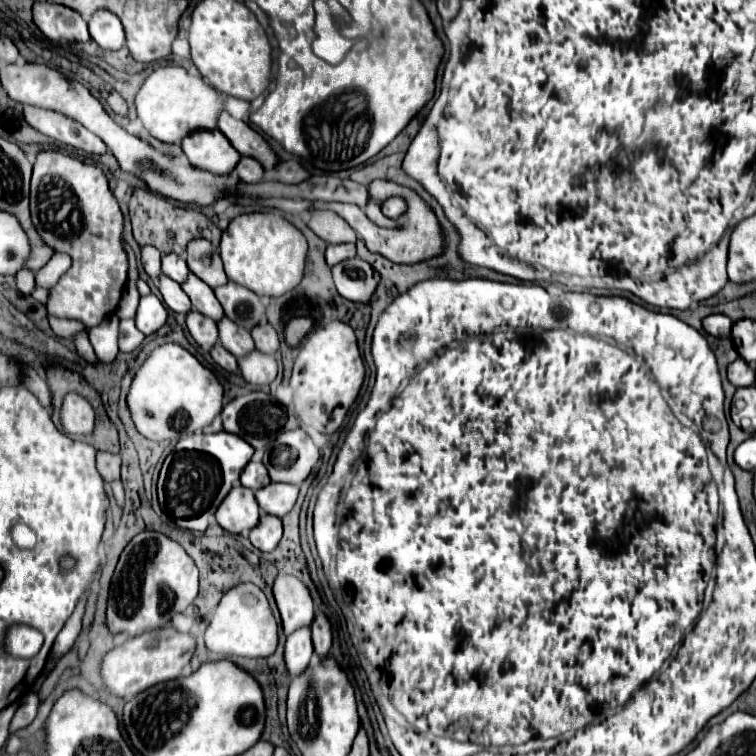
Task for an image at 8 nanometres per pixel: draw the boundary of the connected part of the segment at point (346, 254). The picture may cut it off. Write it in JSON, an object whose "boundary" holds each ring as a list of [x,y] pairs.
{"boundary":[[[330,244],[326,248],[326,262],[330,266],[336,266],[354,256],[356,256],[356,244]]]}

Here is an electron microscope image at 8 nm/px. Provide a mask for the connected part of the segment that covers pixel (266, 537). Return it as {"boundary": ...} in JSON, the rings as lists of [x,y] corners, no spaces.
{"boundary":[[[262,514],[260,522],[250,532],[250,542],[260,552],[272,552],[282,538],[282,522],[278,516]]]}

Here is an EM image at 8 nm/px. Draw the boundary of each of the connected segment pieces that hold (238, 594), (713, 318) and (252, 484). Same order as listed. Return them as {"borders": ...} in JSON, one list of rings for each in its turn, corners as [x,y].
{"borders":[[[[238,584],[230,588],[206,630],[206,646],[210,652],[224,656],[248,656],[248,658],[268,658],[278,646],[278,624],[270,610],[268,598],[256,584]]],[[[710,314],[702,320],[702,326],[708,334],[718,336],[718,338],[728,338],[730,336],[730,328],[732,328],[732,320],[724,314]]],[[[248,462],[248,466],[242,470],[242,476],[240,476],[240,482],[242,486],[250,488],[250,490],[258,490],[258,488],[264,488],[266,484],[270,484],[270,478],[268,478],[268,472],[266,472],[266,466],[262,462]]]]}

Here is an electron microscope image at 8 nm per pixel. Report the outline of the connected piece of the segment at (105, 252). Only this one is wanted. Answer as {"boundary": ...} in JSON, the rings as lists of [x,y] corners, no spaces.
{"boundary":[[[42,150],[34,162],[32,188],[30,188],[30,210],[32,222],[44,242],[56,252],[66,252],[72,258],[70,270],[58,280],[50,290],[50,300],[46,304],[48,314],[56,318],[72,318],[84,322],[88,328],[98,326],[108,314],[116,312],[120,296],[128,280],[128,256],[122,246],[122,212],[118,202],[108,188],[108,180],[98,166],[84,164],[78,158],[66,156],[54,150]]]}

